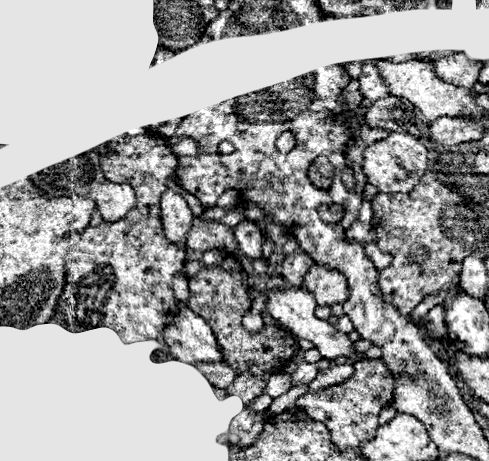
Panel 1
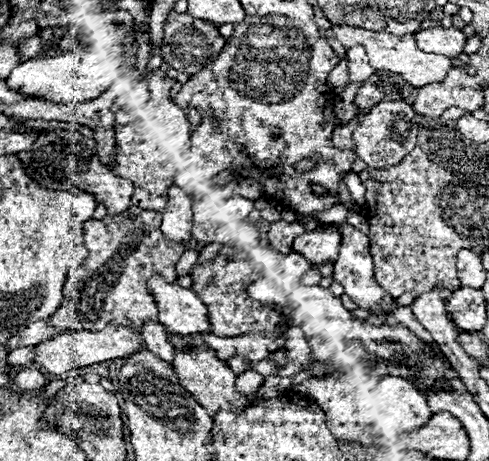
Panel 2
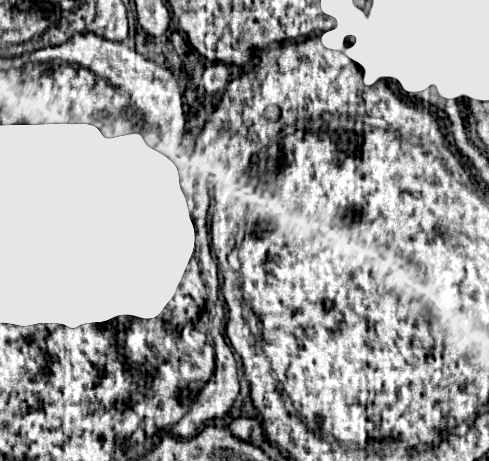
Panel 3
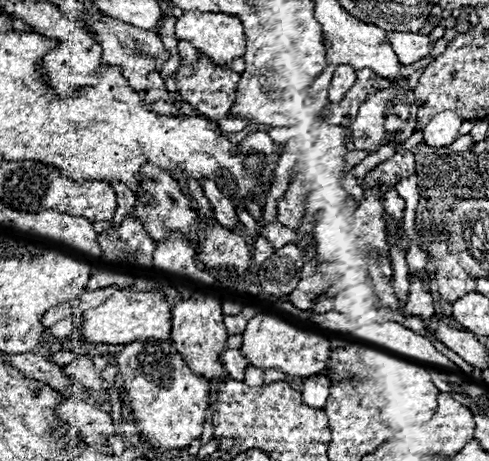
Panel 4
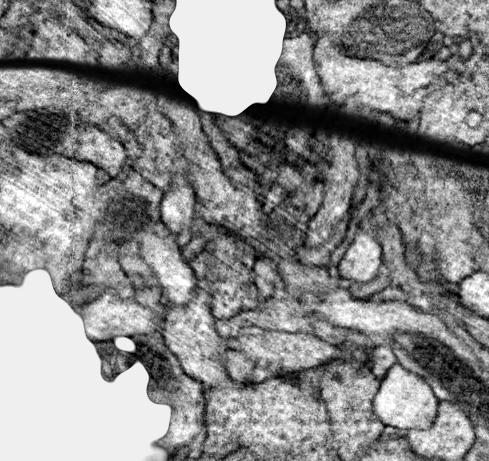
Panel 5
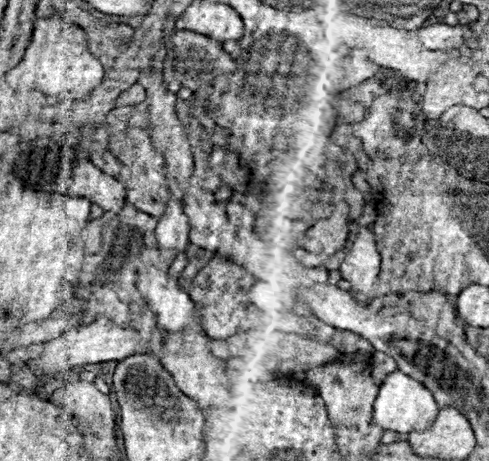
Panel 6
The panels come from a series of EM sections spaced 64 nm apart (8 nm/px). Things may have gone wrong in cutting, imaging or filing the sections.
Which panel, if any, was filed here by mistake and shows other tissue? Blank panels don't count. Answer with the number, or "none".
3

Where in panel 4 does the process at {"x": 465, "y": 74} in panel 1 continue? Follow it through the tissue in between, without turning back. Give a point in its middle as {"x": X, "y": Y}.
{"x": 411, "y": 47}

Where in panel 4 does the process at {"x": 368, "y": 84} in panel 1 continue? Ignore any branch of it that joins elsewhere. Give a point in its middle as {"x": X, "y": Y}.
{"x": 344, "y": 77}

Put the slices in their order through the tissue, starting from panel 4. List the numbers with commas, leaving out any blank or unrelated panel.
4, 5, 6, 2, 1

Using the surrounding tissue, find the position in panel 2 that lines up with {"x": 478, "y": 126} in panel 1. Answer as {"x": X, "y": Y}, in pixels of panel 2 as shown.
{"x": 467, "y": 95}

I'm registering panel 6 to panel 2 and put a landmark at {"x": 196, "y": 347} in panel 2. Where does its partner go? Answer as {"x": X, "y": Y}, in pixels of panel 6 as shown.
{"x": 190, "y": 350}

